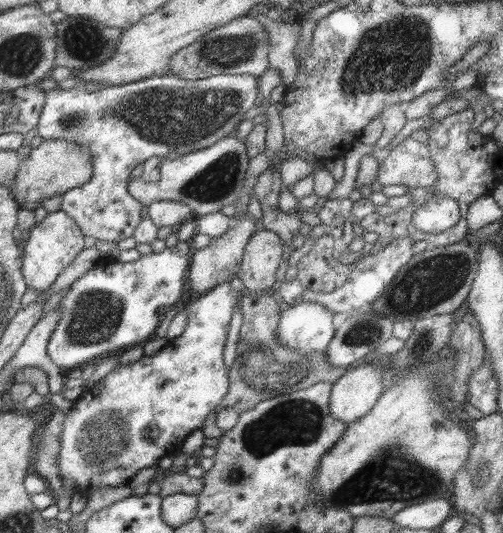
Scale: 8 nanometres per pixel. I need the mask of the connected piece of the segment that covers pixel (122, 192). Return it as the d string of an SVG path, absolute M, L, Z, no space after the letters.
M165 73L160 76L152 76L146 79L140 78L132 83L123 83L117 86L102 85L100 89L92 91L91 93L86 92L86 90L82 87L69 88L68 90L56 87L53 90L46 92L44 107L42 108L37 124L35 125L38 137L41 137L43 141L48 141L49 139L63 139L64 141L77 143L77 147L79 147L79 149L85 149L85 151L89 153L89 162L92 166L91 174L89 175L86 183L79 185L77 188L66 190L61 195L61 210L72 216L74 223L76 223L76 226L80 228L80 232L83 236L115 244L121 240L132 237L134 228L138 226L138 223L141 220L140 209L142 209L142 206L144 205L142 205L139 201L136 201L127 192L127 183L129 182L128 177L130 177L130 171L134 169L135 165L142 163L145 159L148 159L148 157L154 157L154 155L164 155L167 158L172 157L176 159L178 156L185 155L188 152L204 149L205 147L216 143L219 139L232 134L238 126L238 123L242 121L242 117L244 117L246 111L248 111L248 109L252 109L255 105L256 80L256 77L252 77L248 74L220 74L202 79L180 79L171 73Z

